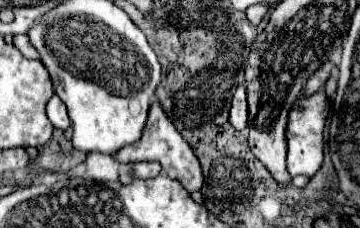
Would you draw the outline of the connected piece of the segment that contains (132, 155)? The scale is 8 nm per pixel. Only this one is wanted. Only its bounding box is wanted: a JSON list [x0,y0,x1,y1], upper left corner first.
[113,99,203,193]

